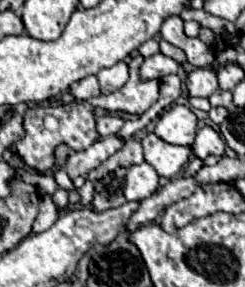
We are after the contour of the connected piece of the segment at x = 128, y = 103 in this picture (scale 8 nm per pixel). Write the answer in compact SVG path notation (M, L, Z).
M136 56L130 62L130 78L128 82L112 92L90 98L88 102L96 108L106 108L108 112L128 112L128 114L144 114L158 100L158 80L142 80L138 64L144 62L144 56Z

